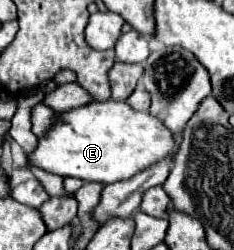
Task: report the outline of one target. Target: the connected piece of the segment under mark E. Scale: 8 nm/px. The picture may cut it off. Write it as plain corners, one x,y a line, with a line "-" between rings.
93,101
73,111
61,113
61,121
39,139
29,163
57,173
61,177
79,177
83,181
115,183
125,181
177,153
175,135
149,111
135,111
125,101

